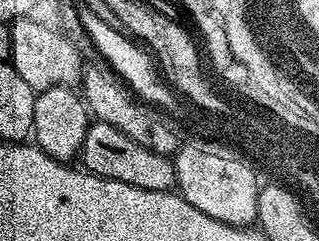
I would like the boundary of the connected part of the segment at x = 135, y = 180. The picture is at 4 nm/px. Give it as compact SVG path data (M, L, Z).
M94 121L88 127L80 150L80 165L87 173L116 179L120 183L128 183L132 187L144 187L148 191L169 193L178 184L174 162L171 158L156 155L152 151L148 151L148 147L140 147L140 143L136 143L136 139L128 139L128 135L124 135L124 131L116 131L116 127L108 127L108 123L103 121Z

